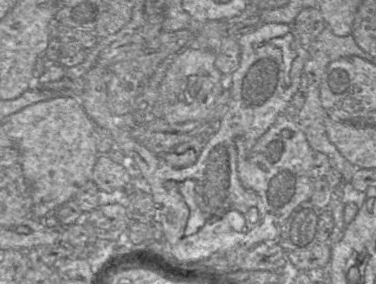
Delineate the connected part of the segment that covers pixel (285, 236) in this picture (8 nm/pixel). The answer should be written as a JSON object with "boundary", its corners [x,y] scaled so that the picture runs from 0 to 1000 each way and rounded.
{"boundary":[[[822,704],[787,729],[750,796],[737,856],[763,887],[827,873],[846,852],[846,771],[856,736]]]}

